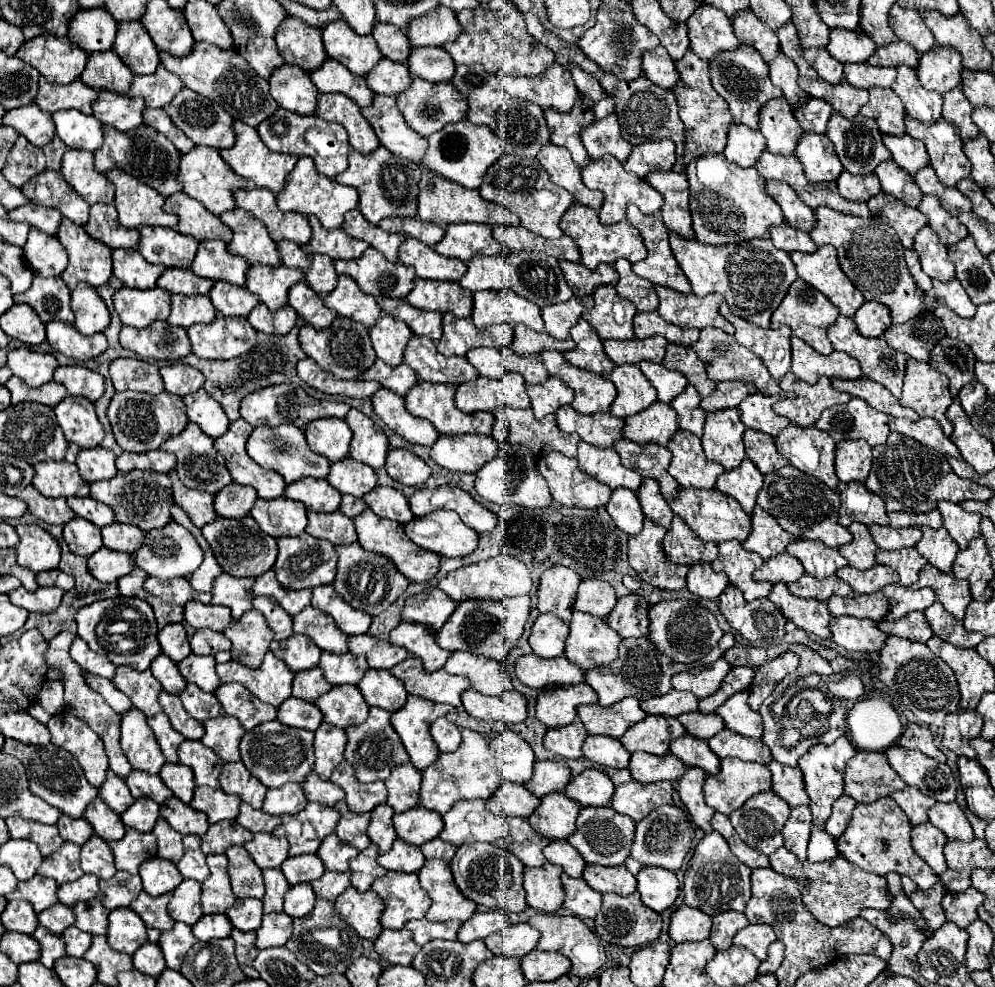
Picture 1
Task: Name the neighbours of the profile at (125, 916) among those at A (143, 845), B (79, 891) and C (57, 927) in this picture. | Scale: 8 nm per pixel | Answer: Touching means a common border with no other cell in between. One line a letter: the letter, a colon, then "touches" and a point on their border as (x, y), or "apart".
A: apart
B: apart
C: apart

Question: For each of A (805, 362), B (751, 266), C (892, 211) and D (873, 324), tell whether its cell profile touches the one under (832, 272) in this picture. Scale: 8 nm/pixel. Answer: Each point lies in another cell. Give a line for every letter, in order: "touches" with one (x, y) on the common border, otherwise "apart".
A: apart
B: touches (794, 265)
C: apart
D: touches (858, 308)

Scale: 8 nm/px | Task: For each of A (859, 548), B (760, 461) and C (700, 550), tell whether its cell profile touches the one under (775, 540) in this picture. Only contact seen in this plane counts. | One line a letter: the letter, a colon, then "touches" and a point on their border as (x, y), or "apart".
A: apart
B: apart
C: apart

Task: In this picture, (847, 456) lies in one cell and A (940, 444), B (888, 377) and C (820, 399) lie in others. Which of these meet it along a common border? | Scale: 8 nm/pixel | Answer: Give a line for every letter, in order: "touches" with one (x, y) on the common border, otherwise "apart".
A: apart
B: apart
C: apart

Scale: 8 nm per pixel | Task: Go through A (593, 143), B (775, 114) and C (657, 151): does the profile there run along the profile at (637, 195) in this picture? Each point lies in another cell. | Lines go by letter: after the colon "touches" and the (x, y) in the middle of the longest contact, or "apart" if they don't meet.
A: touches (611, 156)
B: apart
C: touches (632, 172)

